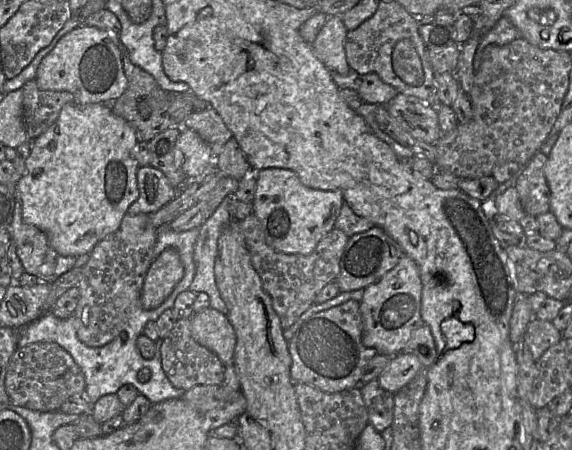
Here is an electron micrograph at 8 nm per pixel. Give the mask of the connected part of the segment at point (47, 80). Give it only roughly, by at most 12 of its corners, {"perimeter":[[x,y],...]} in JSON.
{"perimeter":[[88,25],[42,59],[42,90],[112,103],[128,87],[114,34]]}

